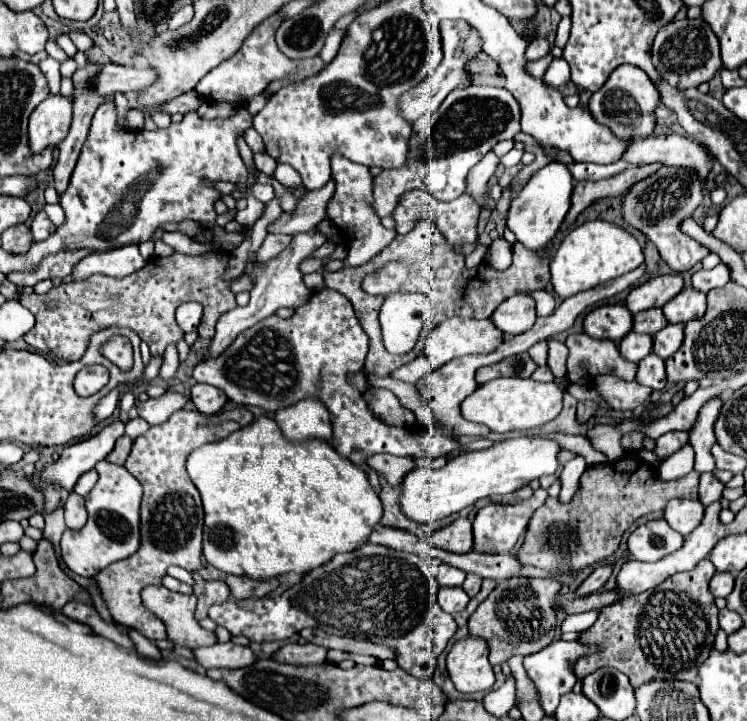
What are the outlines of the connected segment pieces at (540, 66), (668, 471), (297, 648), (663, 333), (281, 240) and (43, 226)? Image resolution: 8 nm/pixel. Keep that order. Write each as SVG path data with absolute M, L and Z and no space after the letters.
M552 56L540 58L540 60L536 60L536 62L528 62L528 70L530 70L530 74L534 74L536 78L542 78L542 76L544 76L544 70L548 68L550 62L552 62Z
M686 444L660 464L660 468L656 470L656 476L658 480L670 482L670 480L686 476L688 472L692 472L692 468L694 468L694 450L690 444Z
M286 644L284 648L280 648L278 652L272 654L274 660L278 662L290 662L290 664L322 664L326 662L326 654L328 650L324 646L318 644Z
M668 324L654 336L654 354L660 358L670 358L682 344L684 324Z
M268 234L266 240L264 240L264 244L260 246L260 250L258 250L258 254L256 254L256 260L266 262L266 260L278 256L278 254L290 244L290 240L292 240L292 238L286 236L286 234Z
M38 212L32 220L32 236L34 236L34 242L40 242L40 240L46 240L50 234L54 234L56 226L50 222L50 218L46 216L46 212Z

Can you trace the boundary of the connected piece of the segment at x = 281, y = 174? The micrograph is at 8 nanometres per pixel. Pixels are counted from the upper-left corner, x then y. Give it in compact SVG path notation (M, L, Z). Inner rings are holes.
M278 164L274 178L276 178L282 186L286 186L286 188L290 188L290 190L296 190L296 188L302 188L302 186L304 186L300 174L298 174L292 166L282 166L282 164Z

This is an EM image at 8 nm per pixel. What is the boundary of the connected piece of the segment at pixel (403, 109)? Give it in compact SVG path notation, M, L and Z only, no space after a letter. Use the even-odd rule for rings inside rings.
M442 20L440 22L440 34L442 34L442 52L444 58L440 62L440 66L434 70L434 74L430 74L424 82L420 82L418 86L414 86L414 90L410 88L406 94L400 96L398 100L398 112L400 116L414 124L418 118L432 114L438 110L438 106L444 102L444 98L458 86L468 86L470 84L470 74L466 74L464 64L466 60L472 58L472 54L476 54L478 50L482 50L482 42L478 38L478 32L468 24L468 22L458 22L458 20Z

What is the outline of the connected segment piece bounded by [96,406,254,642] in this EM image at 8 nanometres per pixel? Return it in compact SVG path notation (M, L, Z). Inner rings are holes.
M248 408L226 410L226 420L214 420L212 416L202 416L194 410L174 412L164 424L152 426L146 434L138 436L132 444L132 452L126 460L126 470L142 484L142 546L140 550L112 566L104 568L96 582L100 592L108 604L112 620L126 628L134 628L142 632L152 642L166 640L166 626L160 618L156 618L140 598L144 586L162 584L168 566L180 566L188 572L194 572L202 566L202 524L204 510L200 502L200 494L192 484L186 472L188 454L208 442L218 442L228 434L248 426L254 420L254 414Z

